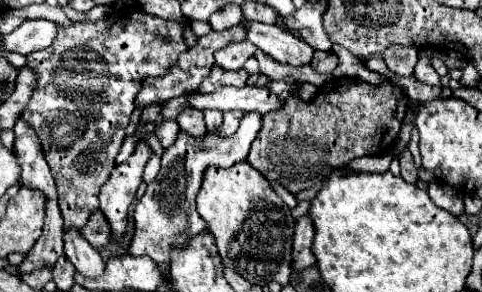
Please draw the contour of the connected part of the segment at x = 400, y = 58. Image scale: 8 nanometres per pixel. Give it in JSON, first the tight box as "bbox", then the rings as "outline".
{"bbox":[382,45,416,77],"outline":[[[390,45],[382,53],[382,59],[384,59],[390,73],[400,75],[400,77],[408,77],[414,73],[416,49],[414,47],[402,47],[402,45]]]}

